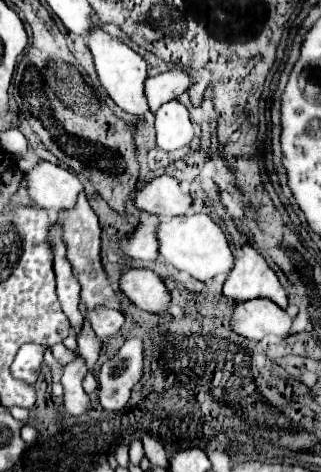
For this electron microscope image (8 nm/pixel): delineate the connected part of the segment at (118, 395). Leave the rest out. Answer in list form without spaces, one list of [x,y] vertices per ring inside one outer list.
[[[130,339],[114,359],[100,367],[100,405],[106,411],[126,407],[132,387],[140,381],[142,359],[142,341]]]

